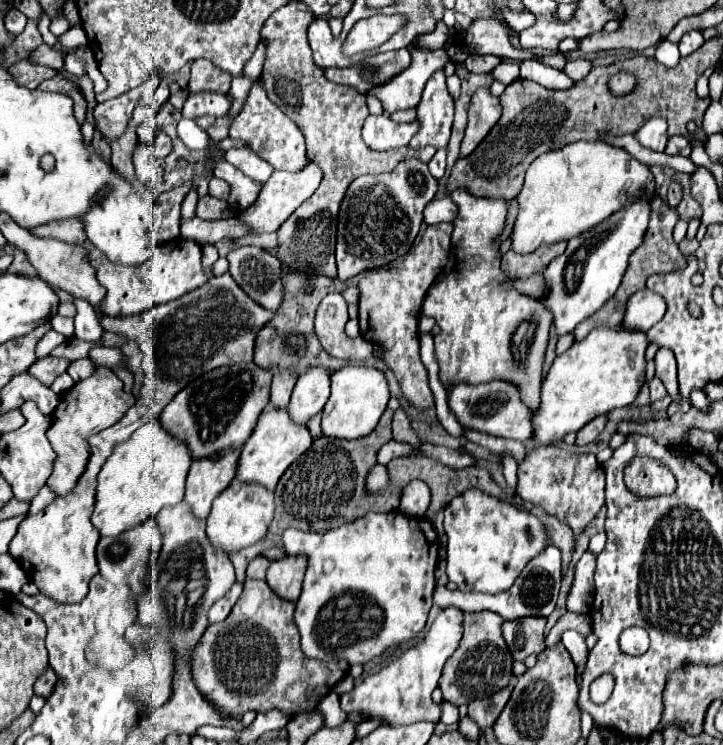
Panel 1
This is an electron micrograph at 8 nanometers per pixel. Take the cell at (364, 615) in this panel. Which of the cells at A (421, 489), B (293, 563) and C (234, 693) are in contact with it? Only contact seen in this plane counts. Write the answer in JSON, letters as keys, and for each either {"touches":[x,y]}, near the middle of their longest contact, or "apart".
{"A":{"touches":[409,515]},"B":{"touches":[304,573]},"C":{"touches":[301,648]}}

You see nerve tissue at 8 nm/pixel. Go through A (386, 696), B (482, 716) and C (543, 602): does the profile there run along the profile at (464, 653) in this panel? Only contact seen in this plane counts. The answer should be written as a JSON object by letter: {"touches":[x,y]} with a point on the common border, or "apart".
{"A":{"touches":[455,648]},"B":{"touches":[491,695]},"C":{"touches":[486,609]}}

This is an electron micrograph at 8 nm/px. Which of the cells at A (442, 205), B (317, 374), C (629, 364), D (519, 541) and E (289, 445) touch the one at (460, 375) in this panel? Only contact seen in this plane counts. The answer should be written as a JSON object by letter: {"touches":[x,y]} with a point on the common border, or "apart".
{"A":{"touches":[457,207]},"B":"apart","C":{"touches":[538,395]},"D":"apart","E":"apart"}

